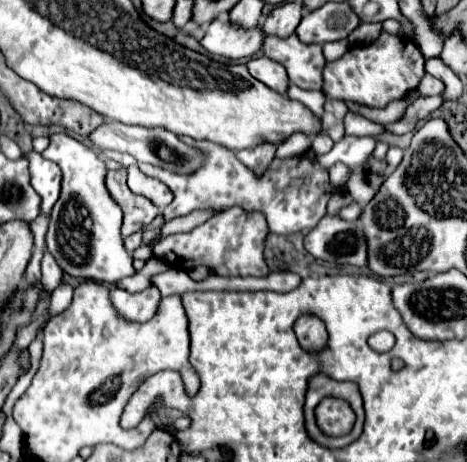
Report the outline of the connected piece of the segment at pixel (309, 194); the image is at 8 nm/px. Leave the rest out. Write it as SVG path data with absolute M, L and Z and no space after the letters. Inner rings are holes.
M181 137L183 143L195 147L203 155L201 167L193 175L181 175L173 171L165 171L153 165L139 165L139 169L147 177L155 177L165 183L173 191L173 201L163 209L163 219L171 221L175 217L185 217L191 211L225 211L229 207L241 207L243 211L257 211L267 217L269 231L275 235L293 235L305 229L313 229L327 207L327 201L341 189L337 189L325 167L321 167L317 153L311 149L301 155L293 155L289 159L275 157L273 163L261 175L253 175L249 167L245 167L233 151L227 147L195 141L191 137Z

